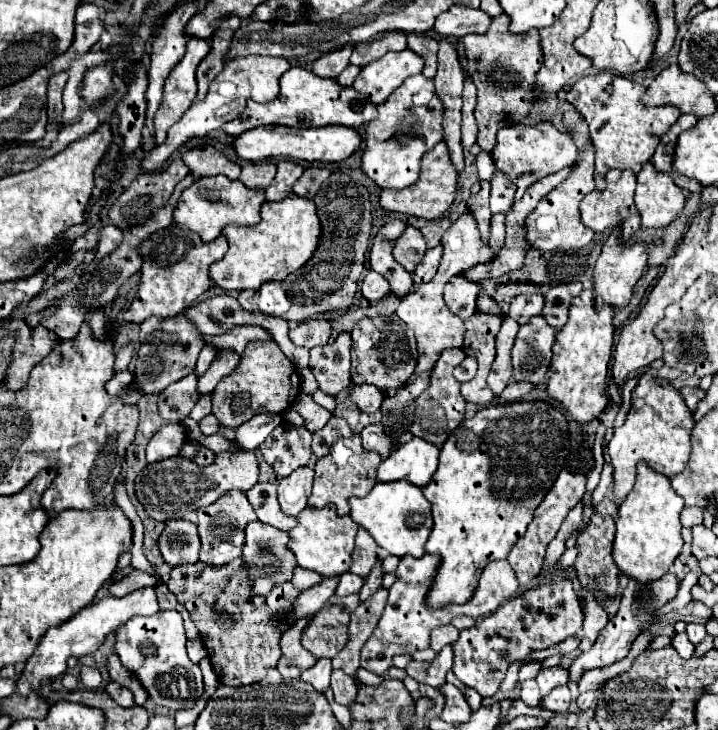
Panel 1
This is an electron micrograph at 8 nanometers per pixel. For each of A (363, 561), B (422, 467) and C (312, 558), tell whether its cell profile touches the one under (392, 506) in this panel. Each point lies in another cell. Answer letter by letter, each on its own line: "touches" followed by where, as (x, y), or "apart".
A: touches (371, 537)
B: touches (401, 479)
C: touches (353, 521)

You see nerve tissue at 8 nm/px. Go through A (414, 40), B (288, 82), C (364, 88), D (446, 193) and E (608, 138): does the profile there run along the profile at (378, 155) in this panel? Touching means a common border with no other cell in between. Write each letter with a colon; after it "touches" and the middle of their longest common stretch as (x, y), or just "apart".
A: touches (426, 77)
B: touches (373, 119)
C: touches (398, 87)
D: touches (419, 171)
E: apart

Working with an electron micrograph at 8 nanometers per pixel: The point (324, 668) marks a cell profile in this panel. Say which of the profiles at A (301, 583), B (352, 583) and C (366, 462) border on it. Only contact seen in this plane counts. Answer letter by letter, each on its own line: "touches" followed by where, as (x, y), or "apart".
A: apart
B: apart
C: apart

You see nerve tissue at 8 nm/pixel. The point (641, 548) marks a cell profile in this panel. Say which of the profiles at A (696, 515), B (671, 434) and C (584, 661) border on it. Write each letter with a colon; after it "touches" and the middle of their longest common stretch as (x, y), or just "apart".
A: touches (679, 516)
B: touches (651, 470)
C: touches (648, 582)

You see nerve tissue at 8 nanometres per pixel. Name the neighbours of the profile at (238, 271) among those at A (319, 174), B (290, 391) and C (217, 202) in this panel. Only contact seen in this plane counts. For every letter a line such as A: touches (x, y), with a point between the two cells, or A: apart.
A: touches (303, 197)
B: apart
C: touches (245, 225)

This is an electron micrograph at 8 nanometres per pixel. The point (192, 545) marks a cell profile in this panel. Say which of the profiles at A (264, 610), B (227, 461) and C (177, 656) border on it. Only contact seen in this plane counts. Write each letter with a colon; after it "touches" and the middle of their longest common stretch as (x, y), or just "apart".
A: touches (185, 564)
B: touches (173, 519)
C: apart

